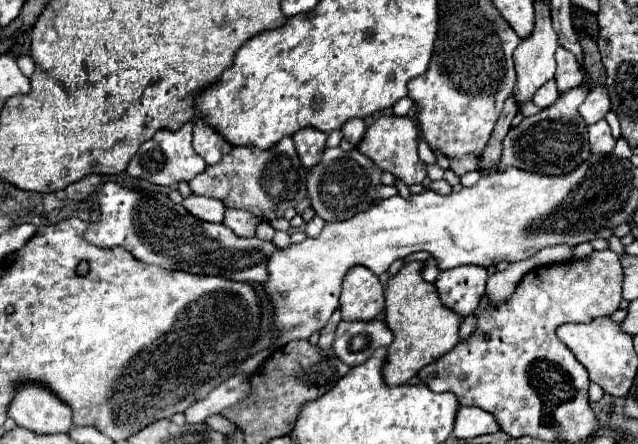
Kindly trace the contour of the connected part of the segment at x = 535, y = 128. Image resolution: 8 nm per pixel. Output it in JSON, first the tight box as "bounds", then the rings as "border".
{"bounds":[497,73,589,175],"border":[[[585,73],[585,87],[575,87],[569,91],[573,97],[567,101],[557,101],[555,105],[541,109],[533,117],[525,117],[517,129],[511,129],[503,141],[503,159],[497,167],[497,171],[503,171],[507,167],[517,167],[523,171],[539,173],[539,175],[565,175],[579,167],[585,159],[589,159],[589,143],[587,143],[587,125],[581,121],[579,125],[579,105],[585,101],[585,95],[589,93],[587,87],[587,73]]]}

